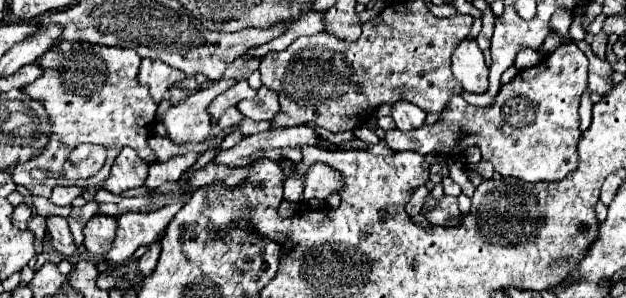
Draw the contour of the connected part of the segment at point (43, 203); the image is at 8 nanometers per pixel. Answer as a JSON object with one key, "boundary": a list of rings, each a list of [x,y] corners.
{"boundary":[[[31,196],[29,198],[29,204],[33,206],[33,210],[37,212],[37,214],[45,214],[45,216],[69,216],[69,212],[71,212],[71,206],[67,206],[67,208],[57,208],[57,206],[53,206],[47,198],[41,198],[41,196]]]}

